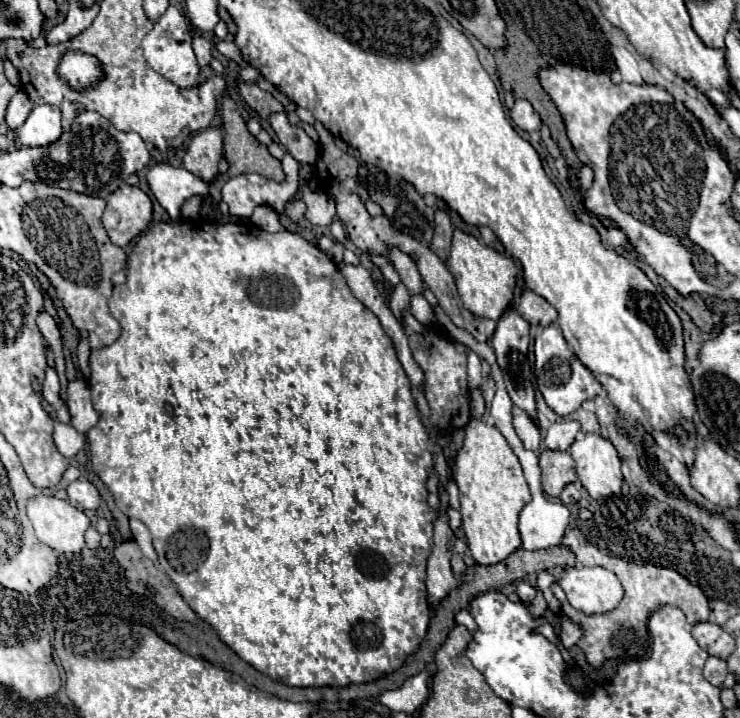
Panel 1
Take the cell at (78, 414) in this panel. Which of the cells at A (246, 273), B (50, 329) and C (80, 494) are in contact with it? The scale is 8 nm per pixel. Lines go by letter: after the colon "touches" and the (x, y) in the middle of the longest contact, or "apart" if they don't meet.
A: touches (93, 408)
B: touches (65, 391)
C: apart

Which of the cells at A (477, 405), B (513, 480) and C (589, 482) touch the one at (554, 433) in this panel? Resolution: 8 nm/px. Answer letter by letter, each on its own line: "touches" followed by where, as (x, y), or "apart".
A: apart
B: apart
C: touches (574, 440)

